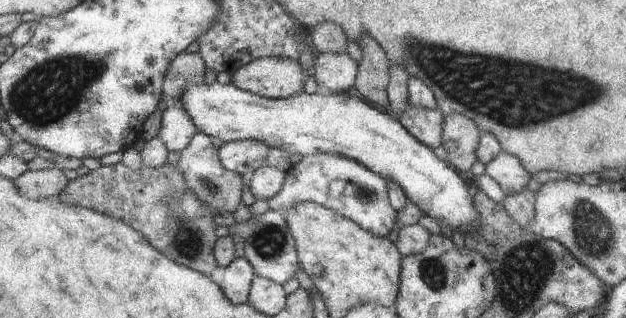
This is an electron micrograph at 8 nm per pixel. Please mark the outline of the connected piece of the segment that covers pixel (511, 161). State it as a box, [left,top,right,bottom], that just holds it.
[484,151,529,196]

